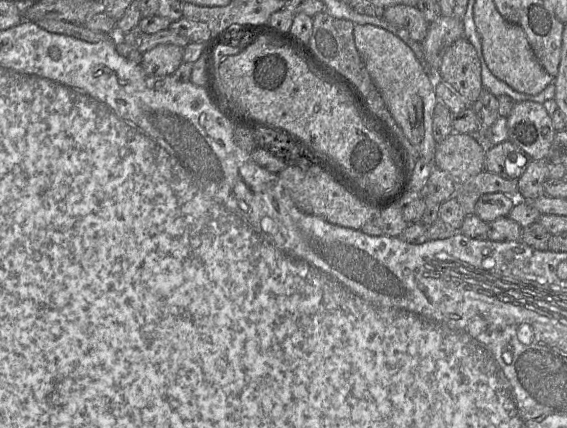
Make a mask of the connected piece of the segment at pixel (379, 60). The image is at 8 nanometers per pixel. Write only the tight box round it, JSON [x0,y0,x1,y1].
[353,24,438,163]

